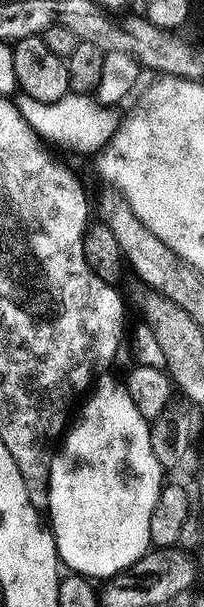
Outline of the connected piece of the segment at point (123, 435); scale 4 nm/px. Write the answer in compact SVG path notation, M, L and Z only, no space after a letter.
M103 374L96 379L89 395L82 401L84 404L79 417L77 412L70 421L57 451L51 457L45 489L45 516L49 521L49 532L54 539L58 559L62 563L64 560L72 573L88 578L118 577L147 555L152 547L149 518L153 518L153 506L157 506L159 490L165 480L165 472L153 454L152 427L133 406L126 383L120 377L118 380L111 375Z

